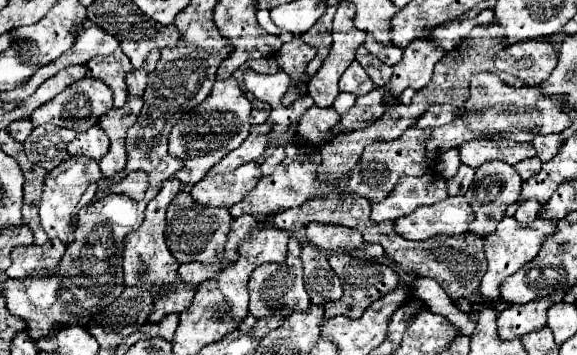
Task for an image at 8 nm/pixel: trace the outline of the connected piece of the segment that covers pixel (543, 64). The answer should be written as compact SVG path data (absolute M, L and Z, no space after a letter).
M520 41L496 57L496 69L512 73L526 85L540 85L552 75L558 55L548 41Z

